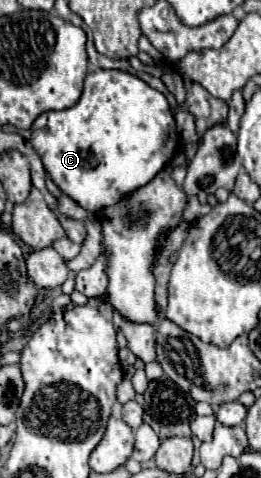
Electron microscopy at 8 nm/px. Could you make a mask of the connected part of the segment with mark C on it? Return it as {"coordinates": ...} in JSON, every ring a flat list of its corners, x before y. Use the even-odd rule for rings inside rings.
{"coordinates":[[98,69,84,79,84,93,80,101,64,111,46,111,32,125,30,143,40,155,50,179,62,193,82,205,94,217,100,217,102,209,120,203,136,189,148,185,178,151,178,131,172,109,166,97,144,83,140,77,126,71]]}

